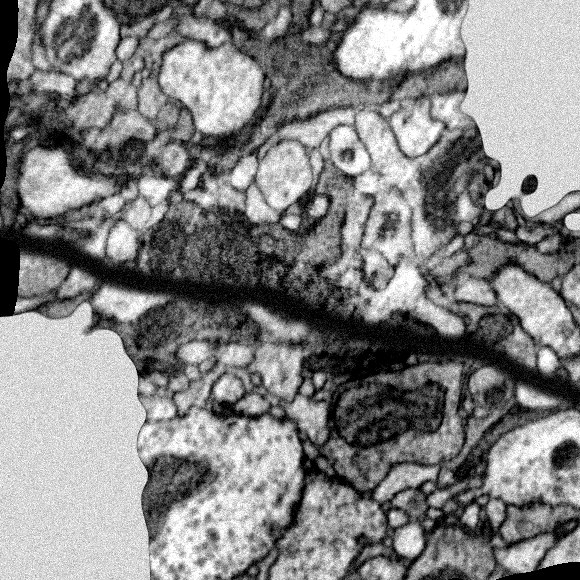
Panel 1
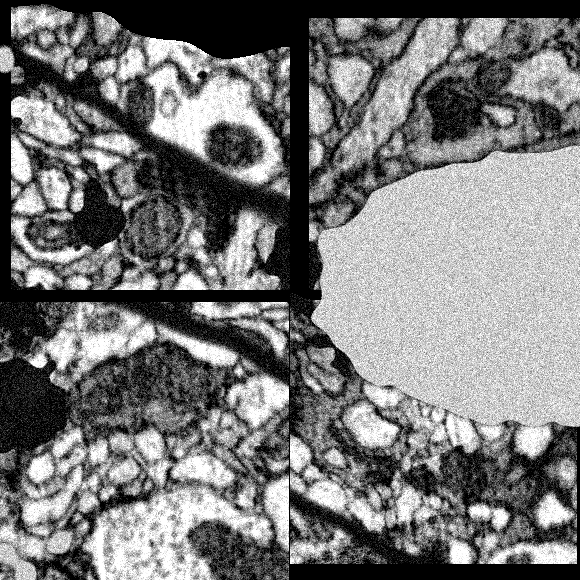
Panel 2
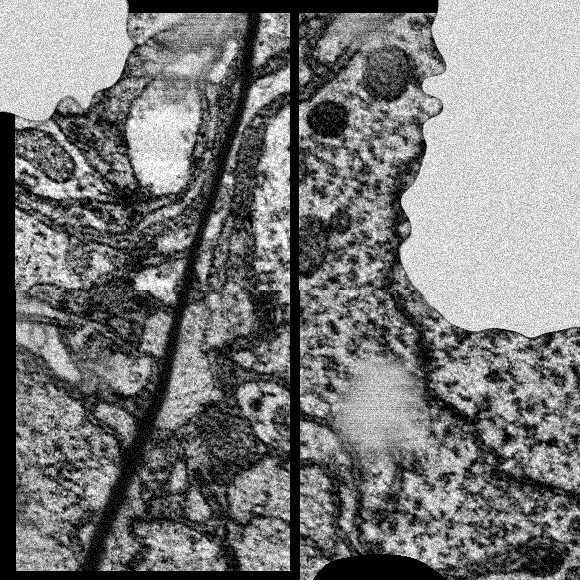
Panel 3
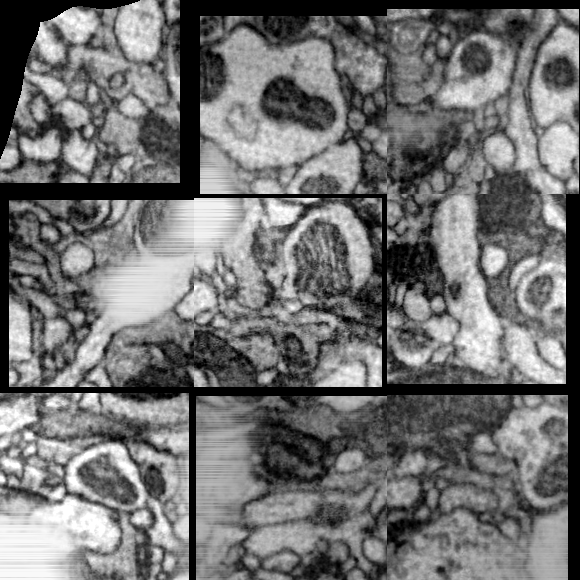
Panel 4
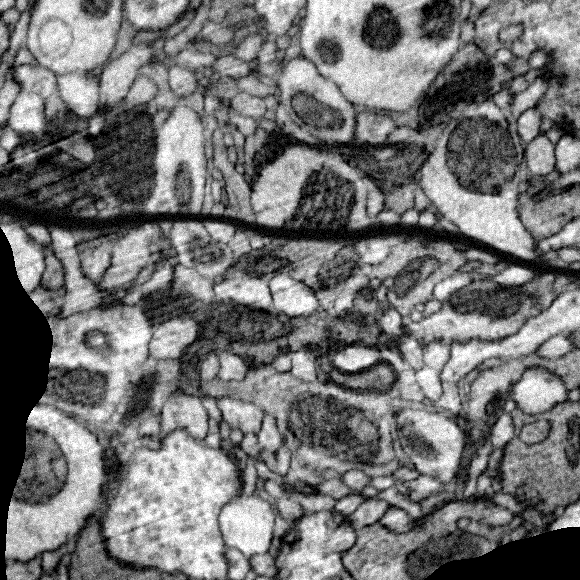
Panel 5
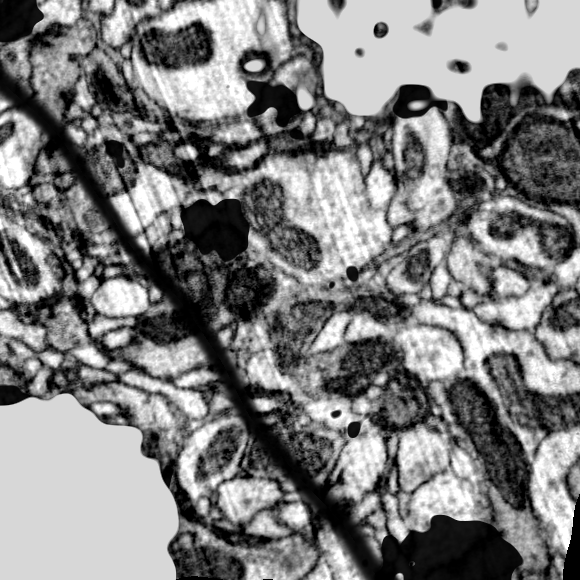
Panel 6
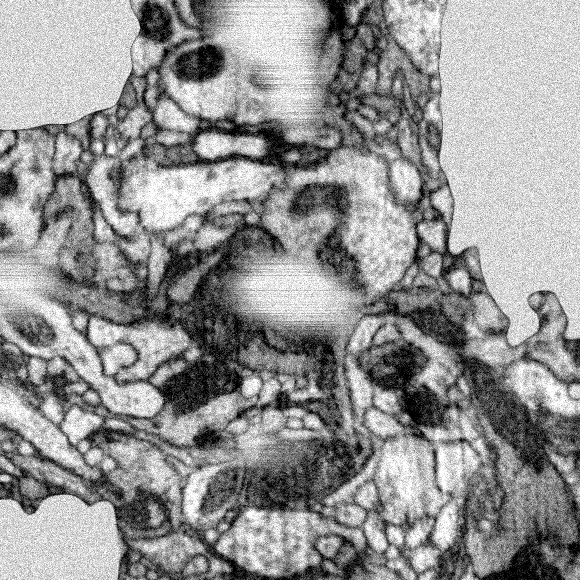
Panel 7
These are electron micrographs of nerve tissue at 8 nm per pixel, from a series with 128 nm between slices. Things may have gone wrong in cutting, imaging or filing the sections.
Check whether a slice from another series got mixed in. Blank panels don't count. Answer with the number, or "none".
3

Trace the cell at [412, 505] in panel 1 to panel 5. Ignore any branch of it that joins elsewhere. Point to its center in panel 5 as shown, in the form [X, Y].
[358, 479]

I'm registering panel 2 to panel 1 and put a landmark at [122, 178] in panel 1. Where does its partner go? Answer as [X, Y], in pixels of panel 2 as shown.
[471, 501]

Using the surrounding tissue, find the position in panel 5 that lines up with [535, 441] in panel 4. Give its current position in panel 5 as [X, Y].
[104, 353]

